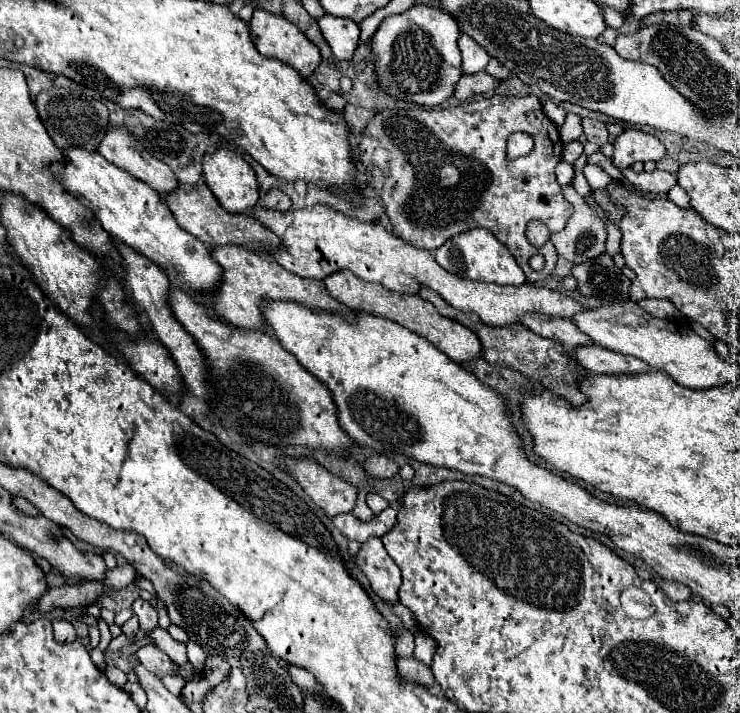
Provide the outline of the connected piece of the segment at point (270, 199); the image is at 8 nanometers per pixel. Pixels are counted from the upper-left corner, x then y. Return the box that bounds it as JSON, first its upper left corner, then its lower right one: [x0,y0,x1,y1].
[262,189,292,211]

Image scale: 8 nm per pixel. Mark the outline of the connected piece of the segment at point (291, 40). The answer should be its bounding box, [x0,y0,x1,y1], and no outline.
[248,9,320,79]

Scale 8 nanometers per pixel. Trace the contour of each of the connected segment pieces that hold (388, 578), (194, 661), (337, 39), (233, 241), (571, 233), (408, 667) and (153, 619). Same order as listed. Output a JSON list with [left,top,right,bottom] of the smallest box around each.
[[356,537,402,603],[186,640,207,670],[318,15,360,61],[162,185,278,251],[552,189,604,265],[396,657,434,687],[132,597,158,637]]

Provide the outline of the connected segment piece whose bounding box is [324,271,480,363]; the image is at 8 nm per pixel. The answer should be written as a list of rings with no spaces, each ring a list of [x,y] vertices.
[[[336,271],[336,273],[328,275],[324,279],[324,285],[326,285],[330,297],[334,297],[340,303],[344,303],[346,307],[356,309],[356,311],[364,311],[364,313],[370,313],[370,315],[392,319],[394,323],[398,323],[398,325],[422,335],[424,339],[428,339],[436,349],[446,353],[456,363],[464,363],[464,361],[470,361],[470,359],[480,355],[478,337],[470,329],[466,329],[464,325],[460,325],[460,323],[456,323],[456,321],[452,321],[448,317],[442,317],[434,309],[434,305],[430,301],[424,301],[418,295],[396,293],[396,291],[390,291],[390,289],[382,287],[382,285],[366,283],[366,281],[358,279],[350,271]]]

